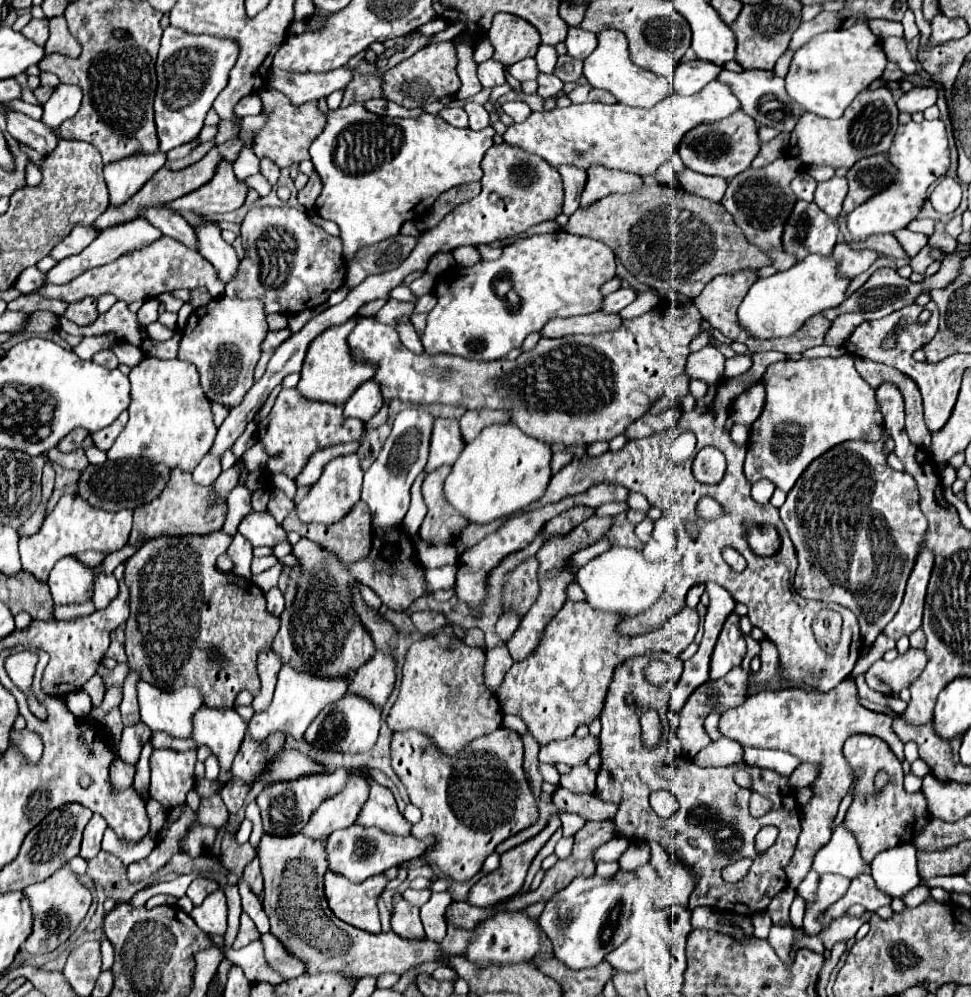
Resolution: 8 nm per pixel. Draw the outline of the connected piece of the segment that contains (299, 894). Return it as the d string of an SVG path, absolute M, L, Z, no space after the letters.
M262 833L258 843L258 859L264 875L264 911L270 919L270 933L306 965L306 973L342 973L348 979L362 979L366 975L404 973L422 961L436 959L440 955L438 943L428 939L406 941L396 933L368 933L344 923L328 907L324 895L326 839L310 839L306 835L268 835Z

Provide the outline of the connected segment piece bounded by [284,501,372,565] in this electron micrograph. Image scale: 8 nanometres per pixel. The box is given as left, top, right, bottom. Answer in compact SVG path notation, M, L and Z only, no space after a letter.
M358 501L350 513L340 519L338 523L334 525L304 525L304 523L298 523L296 515L290 515L288 521L284 521L284 527L288 531L298 531L302 537L308 537L312 541L316 541L322 549L334 553L344 565L350 565L354 561L360 561L364 559L368 553L370 553L370 547L372 547L372 527L370 527L370 511L366 507L366 503Z

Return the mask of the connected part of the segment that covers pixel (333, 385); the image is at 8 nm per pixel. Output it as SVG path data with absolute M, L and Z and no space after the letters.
M350 321L342 327L330 327L310 343L298 383L298 391L306 399L342 405L362 383L370 381L370 367L356 367L356 363L350 363L350 351L346 351L346 335L350 333L350 327L354 327Z

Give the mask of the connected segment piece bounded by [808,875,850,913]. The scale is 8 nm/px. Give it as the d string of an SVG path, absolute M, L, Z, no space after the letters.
M822 875L818 881L818 889L816 889L816 899L812 903L808 903L808 907L816 907L818 913L822 913L822 909L826 909L834 901L838 901L838 897L842 897L842 893L848 889L848 885L850 885L850 879L846 879L846 877Z

